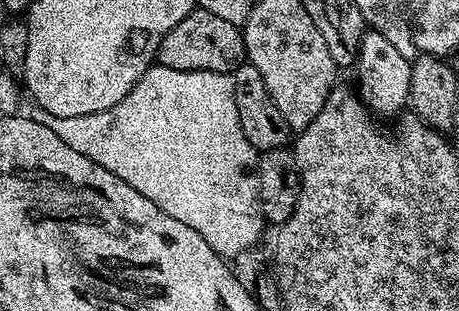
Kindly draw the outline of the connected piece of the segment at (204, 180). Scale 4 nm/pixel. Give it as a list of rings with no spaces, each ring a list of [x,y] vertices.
[[[154,65],[143,73],[131,93],[127,93],[119,105],[111,105],[111,109],[87,113],[83,117],[55,117],[38,106],[32,110],[31,117],[52,129],[63,145],[71,145],[71,149],[103,165],[103,169],[115,173],[115,177],[123,177],[131,189],[139,189],[147,201],[155,201],[163,213],[183,221],[183,225],[191,225],[191,229],[195,229],[195,233],[199,233],[217,255],[241,255],[251,250],[267,230],[255,174],[259,153],[251,141],[247,141],[243,125],[239,125],[232,74],[184,71]]]

